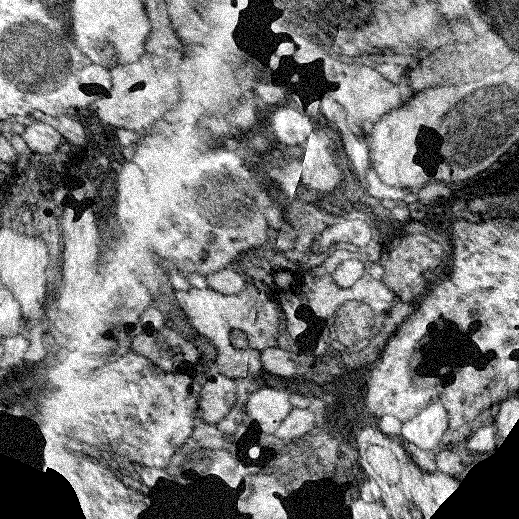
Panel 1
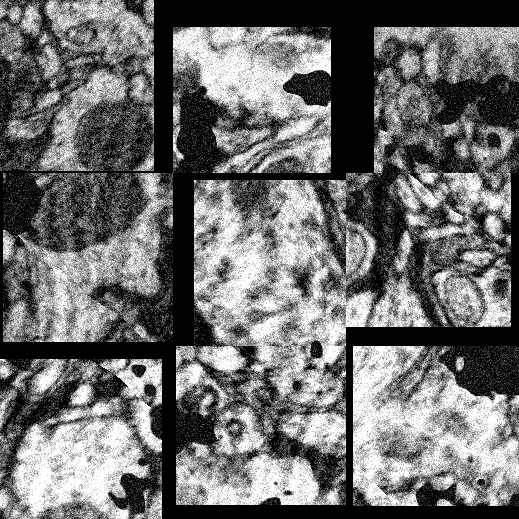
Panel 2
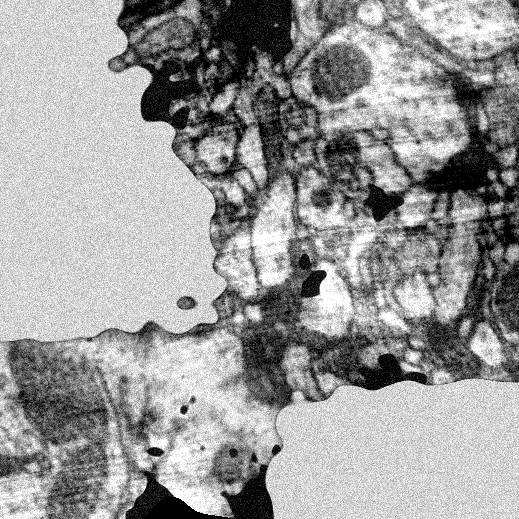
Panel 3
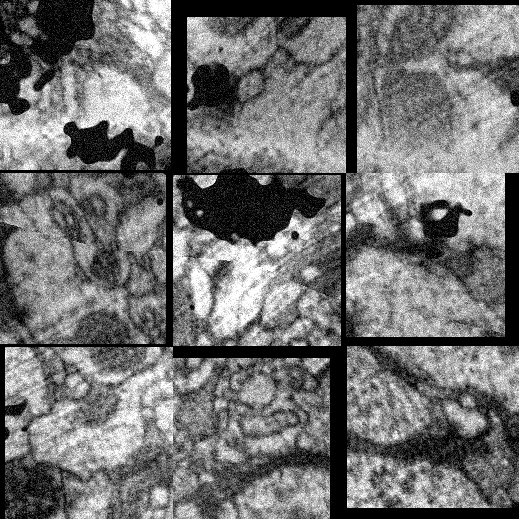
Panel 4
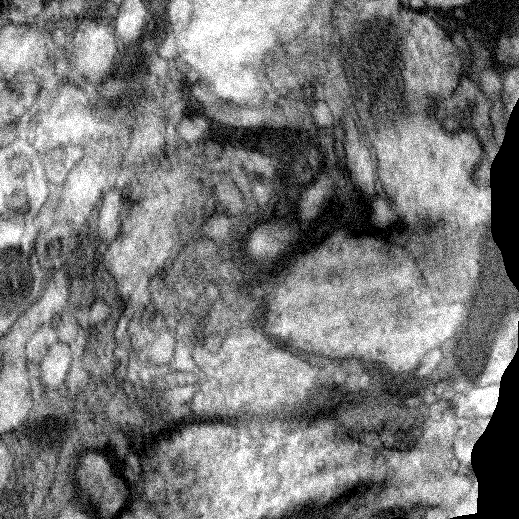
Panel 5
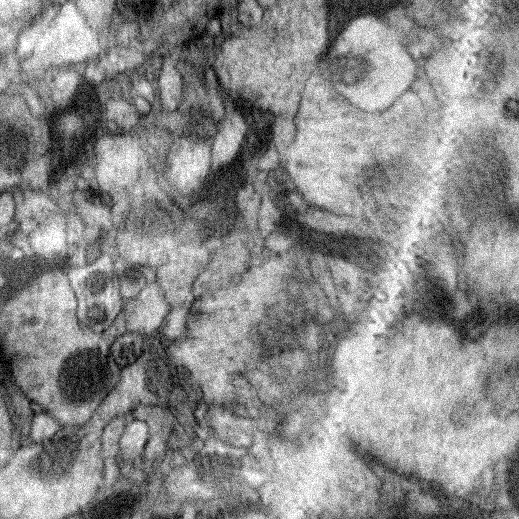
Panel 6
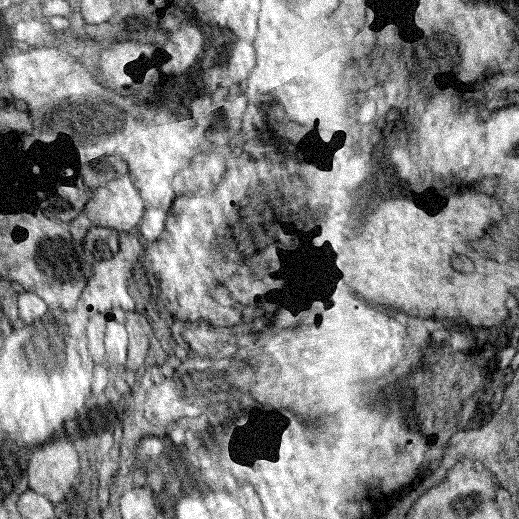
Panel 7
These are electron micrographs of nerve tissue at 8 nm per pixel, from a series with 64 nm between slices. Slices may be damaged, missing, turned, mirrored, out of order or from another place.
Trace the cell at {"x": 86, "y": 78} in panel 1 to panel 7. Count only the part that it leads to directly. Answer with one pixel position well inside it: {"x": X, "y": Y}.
{"x": 242, "y": 65}

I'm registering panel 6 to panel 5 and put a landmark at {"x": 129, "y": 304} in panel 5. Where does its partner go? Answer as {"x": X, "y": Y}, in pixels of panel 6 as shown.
{"x": 208, "y": 391}

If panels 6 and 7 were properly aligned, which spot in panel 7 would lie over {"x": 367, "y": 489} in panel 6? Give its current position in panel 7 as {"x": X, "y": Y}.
{"x": 392, "y": 337}

